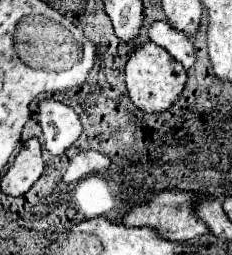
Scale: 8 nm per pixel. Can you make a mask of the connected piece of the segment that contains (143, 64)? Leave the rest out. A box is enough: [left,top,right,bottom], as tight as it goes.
[125,45,187,113]

